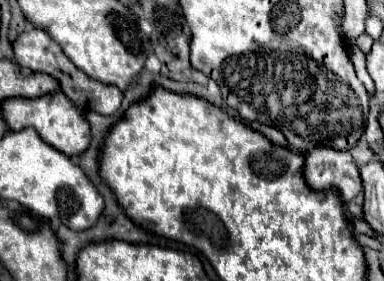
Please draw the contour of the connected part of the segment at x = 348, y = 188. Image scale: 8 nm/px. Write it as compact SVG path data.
M315 148L307 154L305 180L315 190L339 188L343 202L351 202L359 192L363 192L363 182L359 168L349 150L335 148Z

